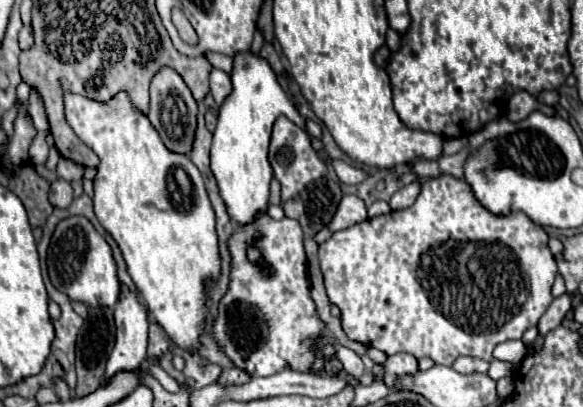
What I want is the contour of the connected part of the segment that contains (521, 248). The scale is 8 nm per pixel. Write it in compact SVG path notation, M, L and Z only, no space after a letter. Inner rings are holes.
M441 175L441 177L425 181L421 185L421 193L415 199L415 203L403 211L391 211L387 215L379 215L379 217L355 223L349 229L335 231L325 243L319 245L319 263L321 263L323 277L325 277L327 297L331 303L335 303L341 309L343 329L349 335L349 339L377 347L377 349L385 351L387 355L411 353L417 359L421 355L427 355L437 365L447 365L447 367L451 367L453 361L461 355L471 355L471 357L491 361L493 359L491 353L493 353L495 345L509 341L509 339L521 339L523 333L531 325L535 325L539 321L539 317L545 313L545 309L551 305L551 301L553 301L551 285L557 275L557 263L547 247L547 233L543 231L541 225L533 223L521 211L513 211L509 215L495 215L495 213L487 211L473 195L473 189L465 181L459 181L451 175Z

